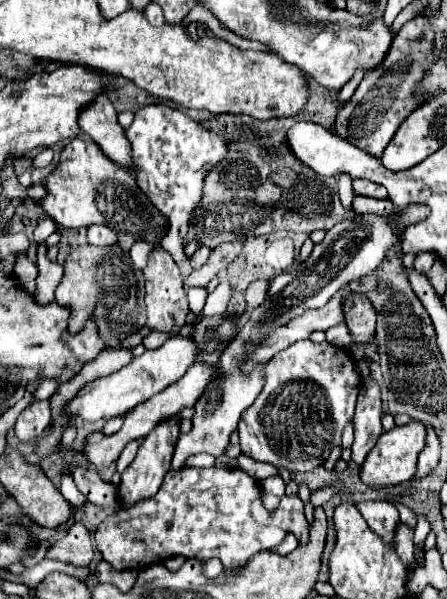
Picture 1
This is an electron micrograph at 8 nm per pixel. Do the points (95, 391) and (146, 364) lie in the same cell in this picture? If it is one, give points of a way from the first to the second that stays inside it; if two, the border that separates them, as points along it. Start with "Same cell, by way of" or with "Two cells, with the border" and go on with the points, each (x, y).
Same cell, by way of (137, 366)

